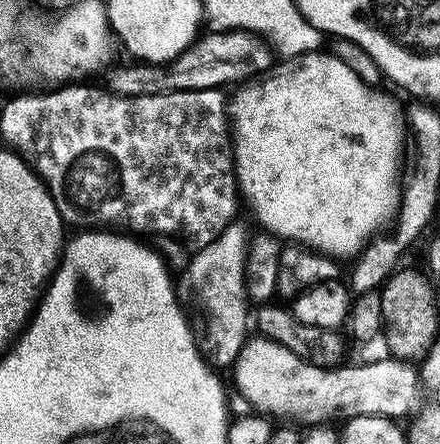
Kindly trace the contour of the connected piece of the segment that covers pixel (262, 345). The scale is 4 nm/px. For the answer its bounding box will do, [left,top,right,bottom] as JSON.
[232,335,424,427]

